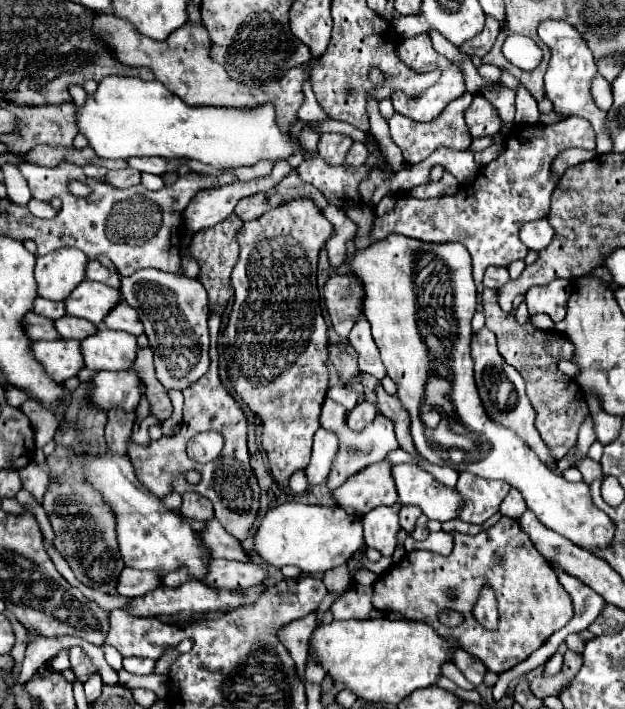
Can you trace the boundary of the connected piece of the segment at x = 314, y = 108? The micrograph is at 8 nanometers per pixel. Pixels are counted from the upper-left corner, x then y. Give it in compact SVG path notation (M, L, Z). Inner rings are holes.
M307 77L305 83L303 83L303 103L301 103L301 107L299 107L297 117L299 117L301 121L319 121L319 119L327 119L327 115L323 113L323 109L319 107L319 103L317 103L315 97L313 97L309 77Z

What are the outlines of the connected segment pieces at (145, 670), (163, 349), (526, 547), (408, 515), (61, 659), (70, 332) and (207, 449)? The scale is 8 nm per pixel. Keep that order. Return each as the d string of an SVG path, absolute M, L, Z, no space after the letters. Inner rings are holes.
M125 657L123 659L123 669L135 675L149 675L153 673L155 661L153 659L143 659L143 657Z
M141 269L131 277L123 277L121 293L123 299L141 315L145 335L149 337L149 345L155 353L155 375L159 383L167 391L183 391L191 387L191 383L199 381L199 377L207 373L209 365L209 301L203 285L185 275Z
M501 517L493 527L477 535L455 533L455 549L447 557L423 549L407 553L377 577L373 585L373 607L401 613L407 619L427 621L439 635L457 639L467 653L481 659L493 673L509 671L525 661L573 617L571 597L561 587L555 571L551 571L551 565L511 517ZM485 583L491 583L497 595L497 631L483 629L473 617L473 605ZM449 593L455 593L455 599L449 599ZM443 609L461 613L463 623L459 627L445 627L439 621Z
M403 505L399 517L401 517L401 529L407 533L413 533L415 523L421 517L421 509L415 509L415 505Z
M59 651L55 657L49 659L49 667L51 669L57 669L57 671L65 671L69 669L69 657L67 657L67 651Z
M69 315L57 319L55 329L59 331L59 335L63 339L75 339L75 341L81 341L83 337L89 337L91 333L97 331L97 327L91 325L91 321L79 319L79 317L69 317Z
M211 431L207 445L203 445L203 435L197 435L187 445L187 455L193 461L197 461L197 463L209 463L209 461L213 461L221 453L223 443L225 443L223 441L223 435L221 433L215 433L215 431Z

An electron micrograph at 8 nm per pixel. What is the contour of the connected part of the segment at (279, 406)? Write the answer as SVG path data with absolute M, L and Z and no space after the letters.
M307 199L285 203L259 219L247 221L243 223L243 231L237 233L241 253L231 273L235 303L223 333L223 347L235 391L263 421L261 443L267 451L269 473L277 485L287 485L295 471L309 465L313 435L319 429L319 413L327 393L329 373L325 367L327 325L319 307L315 275L319 251L333 237L333 233L333 225Z

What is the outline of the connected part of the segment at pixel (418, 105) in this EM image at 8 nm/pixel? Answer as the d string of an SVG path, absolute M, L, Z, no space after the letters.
M437 81L425 93L407 97L403 91L393 93L393 107L397 113L413 121L433 121L449 101L465 93L465 85L447 85L447 81Z

